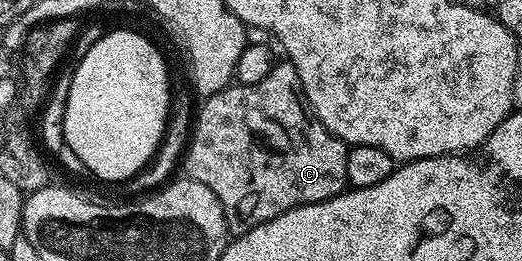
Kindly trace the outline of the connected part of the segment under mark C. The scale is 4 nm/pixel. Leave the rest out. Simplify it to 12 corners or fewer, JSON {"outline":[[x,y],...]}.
{"outline":[[272,67],[197,110],[185,176],[231,238],[346,192],[348,146]]}

